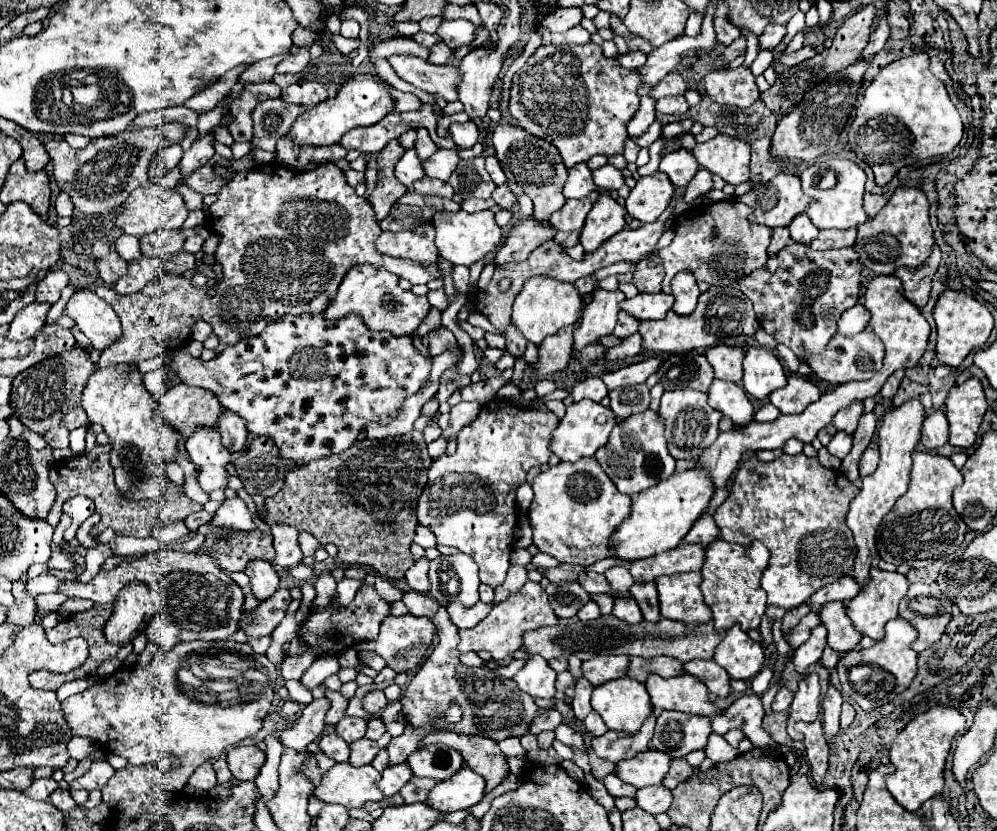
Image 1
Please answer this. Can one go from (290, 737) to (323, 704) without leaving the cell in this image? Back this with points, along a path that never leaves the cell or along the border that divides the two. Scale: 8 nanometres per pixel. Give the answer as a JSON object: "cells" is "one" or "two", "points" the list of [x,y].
{"cells":"one","points":[[305,720]]}

